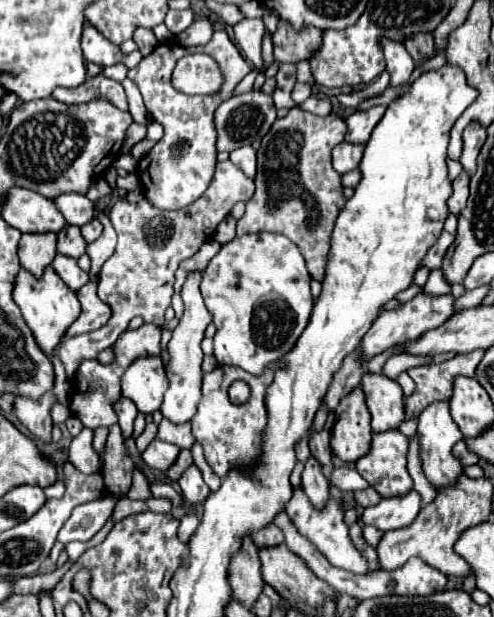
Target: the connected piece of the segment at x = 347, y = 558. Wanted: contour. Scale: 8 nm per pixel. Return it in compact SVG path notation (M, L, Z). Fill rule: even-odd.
M293 488L293 498L285 504L285 510L289 514L289 518L293 520L293 524L299 528L299 532L309 538L317 550L321 554L327 556L327 560L335 566L335 568L343 568L355 574L367 574L367 562L365 558L357 552L357 548L353 546L351 538L349 538L349 528L343 522L343 506L337 504L337 500L333 500L333 496L329 496L329 504L325 504L325 508L321 508L321 512L317 512L317 508L313 508L313 504L309 504L309 498L305 496L303 488Z

